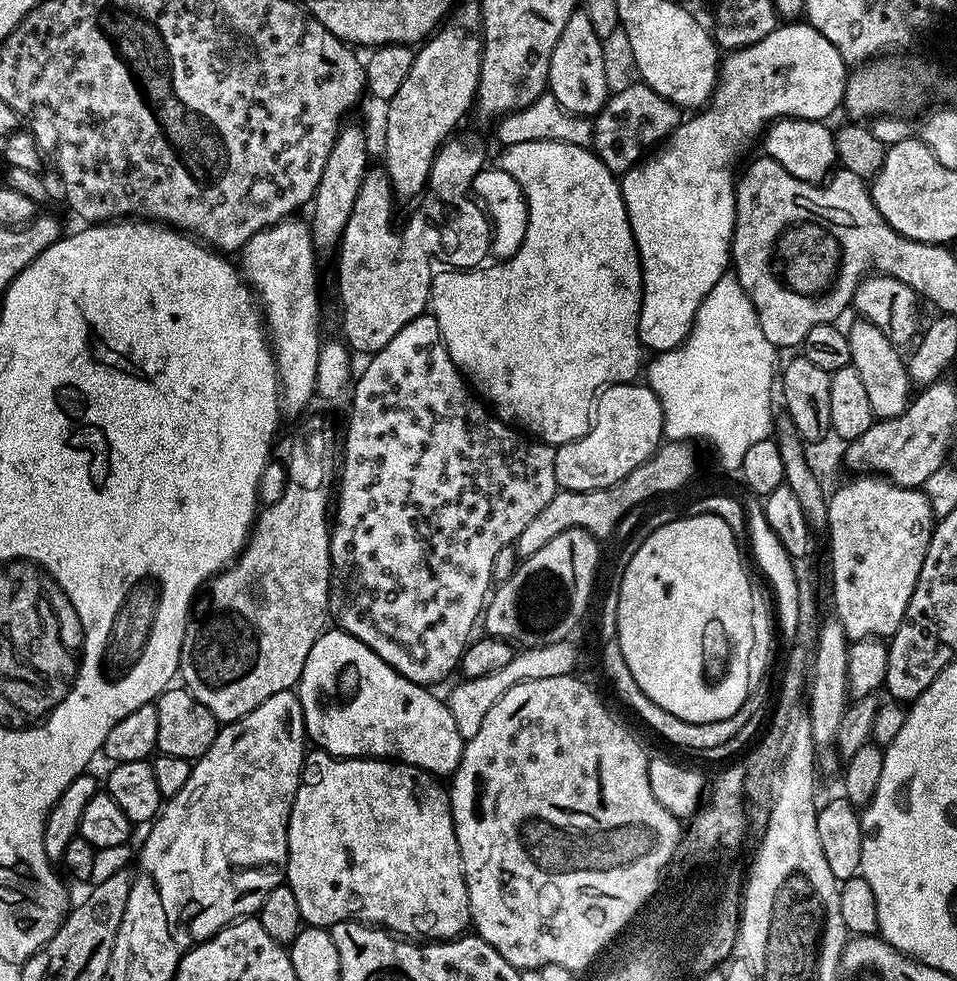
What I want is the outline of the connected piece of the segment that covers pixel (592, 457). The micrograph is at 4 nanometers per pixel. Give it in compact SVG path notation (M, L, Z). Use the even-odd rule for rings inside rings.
M629 382L603 389L588 433L556 448L554 474L563 491L597 492L600 488L612 488L656 453L665 439L662 404L652 388L641 384Z

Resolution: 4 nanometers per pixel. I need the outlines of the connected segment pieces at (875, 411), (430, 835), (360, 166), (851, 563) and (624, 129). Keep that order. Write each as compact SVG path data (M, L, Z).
M856 318L853 321L853 324L847 325L846 328L850 342L851 365L854 370L858 370L858 375L862 378L873 417L876 420L898 418L908 408L910 397L914 392L914 385L908 377L905 357L903 355L900 357L901 349L870 321L863 318Z
M312 750L305 755L298 794L294 798L292 813L288 819L288 871L286 873L286 883L290 890L294 890L300 919L305 925L331 929L332 925L343 920L358 920L365 924L386 928L393 934L411 938L416 942L455 940L469 927L468 891L452 821L450 796L445 789L443 792L435 783L439 784L421 768L391 758L345 758L332 756L323 750Z
M345 123L340 133L330 146L330 158L326 158L326 166L322 170L322 178L316 187L316 194L310 205L310 227L312 229L312 245L317 253L324 254L337 247L346 230L346 222L350 222L350 210L354 210L354 201L358 198L358 190L362 190L362 178L370 167L368 161L368 140L364 132L356 124Z
M860 474L856 480L848 480L836 493L831 493L828 500L828 526L826 535L832 539L832 604L834 615L842 622L842 630L846 630L849 641L875 640L877 638L891 638L898 630L902 618L906 614L906 606L910 606L910 598L914 594L914 586L918 582L918 574L922 570L922 562L926 558L926 550L930 546L934 517L932 507L927 496L919 488L903 488L892 483L880 474Z
M635 83L626 85L621 92L613 91L592 120L591 151L614 174L623 174L639 164L645 153L667 140L682 122L681 109L662 98L649 84Z

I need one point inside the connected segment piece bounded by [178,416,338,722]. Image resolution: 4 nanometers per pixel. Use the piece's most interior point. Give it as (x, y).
(250, 628)

